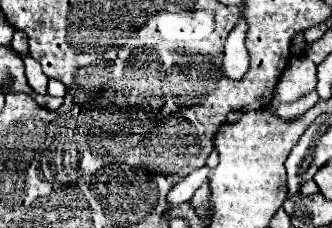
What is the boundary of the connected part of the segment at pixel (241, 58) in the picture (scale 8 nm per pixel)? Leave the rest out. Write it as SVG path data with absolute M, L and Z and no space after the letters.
M240 22L226 38L224 60L222 60L222 72L226 78L242 78L244 72L248 70L248 52L244 46L244 34L246 34L246 24Z

